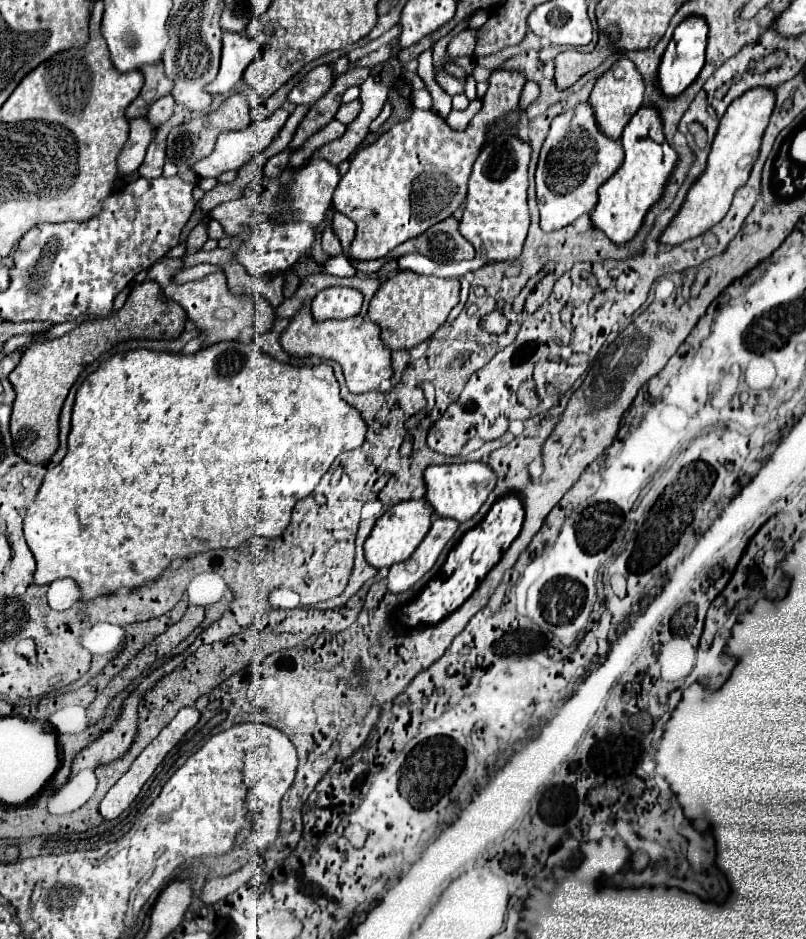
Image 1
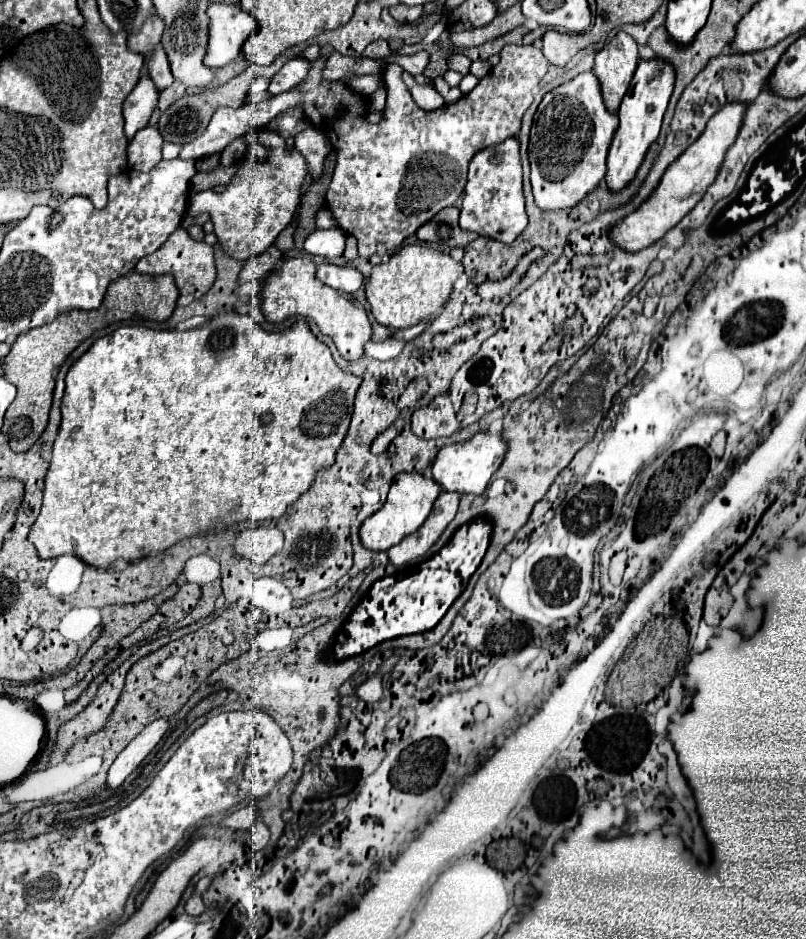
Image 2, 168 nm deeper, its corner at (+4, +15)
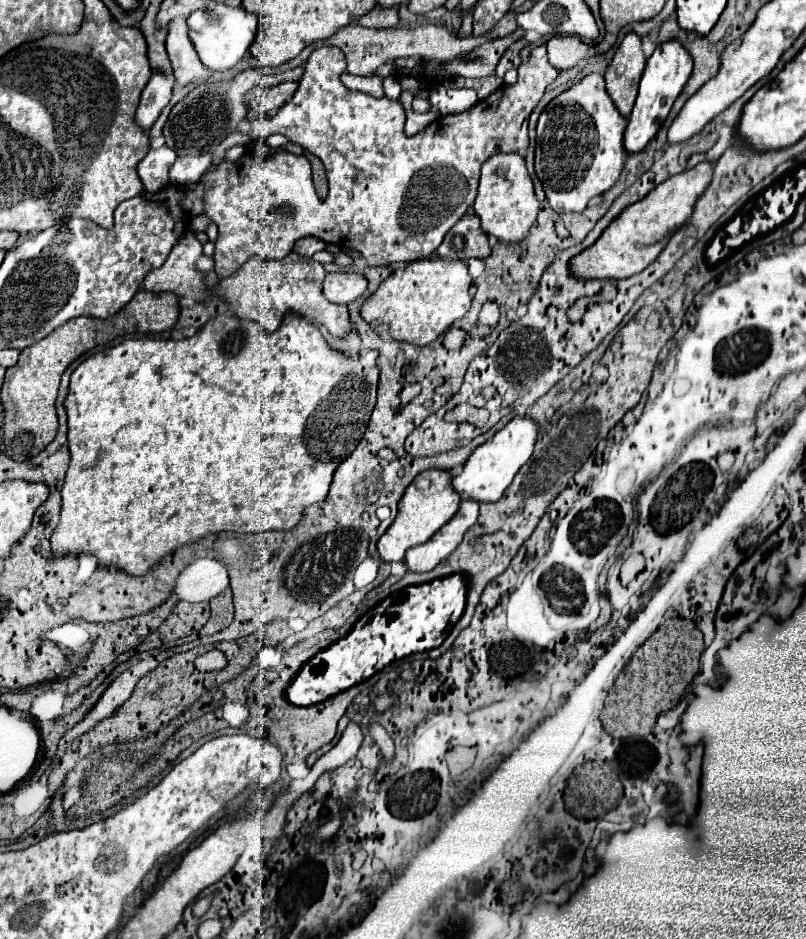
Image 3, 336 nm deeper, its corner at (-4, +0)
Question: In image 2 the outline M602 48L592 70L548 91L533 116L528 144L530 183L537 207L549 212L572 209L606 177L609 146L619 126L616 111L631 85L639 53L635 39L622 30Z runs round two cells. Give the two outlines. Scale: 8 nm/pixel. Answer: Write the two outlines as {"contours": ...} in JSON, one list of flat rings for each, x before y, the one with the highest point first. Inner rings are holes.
{"contours":[[[619,30,608,42,597,52,594,60,592,71,595,73,597,80,601,86,602,96,608,111,616,113,621,101,631,85,633,74,639,63,638,44,635,39,625,31]],[[592,70,578,73,543,96,533,116,528,144,530,183,538,208,549,212,572,209,601,184,617,126,618,114,608,111]]]}

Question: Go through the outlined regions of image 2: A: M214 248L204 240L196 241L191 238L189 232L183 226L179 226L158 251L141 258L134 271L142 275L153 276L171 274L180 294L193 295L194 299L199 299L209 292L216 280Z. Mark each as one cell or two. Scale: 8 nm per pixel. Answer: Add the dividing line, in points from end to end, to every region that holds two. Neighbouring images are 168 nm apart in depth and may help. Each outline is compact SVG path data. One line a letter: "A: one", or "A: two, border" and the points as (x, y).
A: one

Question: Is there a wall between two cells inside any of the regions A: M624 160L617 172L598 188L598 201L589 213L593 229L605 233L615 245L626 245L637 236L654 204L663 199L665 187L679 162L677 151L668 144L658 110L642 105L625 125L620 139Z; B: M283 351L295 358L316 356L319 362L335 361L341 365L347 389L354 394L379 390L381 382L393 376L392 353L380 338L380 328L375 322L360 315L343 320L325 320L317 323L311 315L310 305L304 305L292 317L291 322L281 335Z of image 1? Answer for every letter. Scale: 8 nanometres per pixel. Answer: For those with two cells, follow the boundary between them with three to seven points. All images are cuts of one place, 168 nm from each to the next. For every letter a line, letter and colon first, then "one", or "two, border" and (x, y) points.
A: one
B: one

